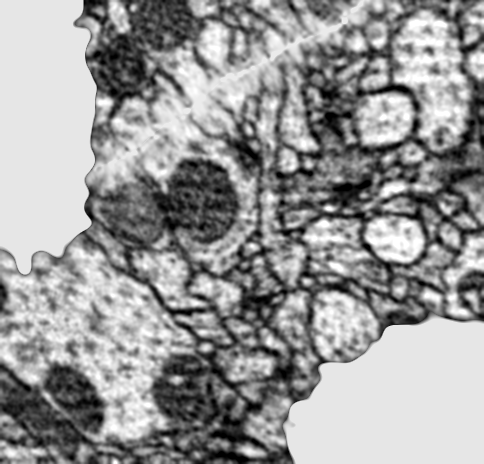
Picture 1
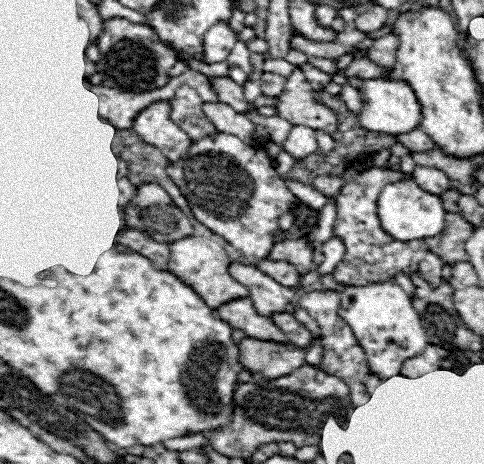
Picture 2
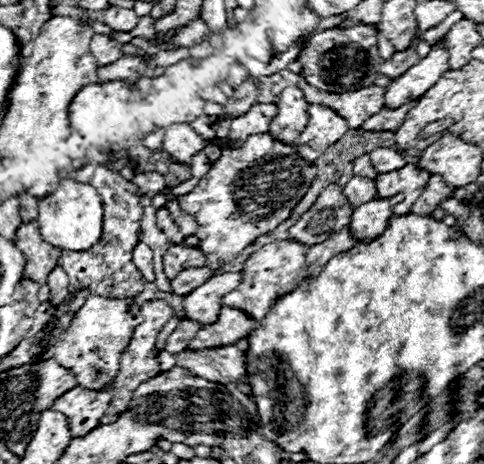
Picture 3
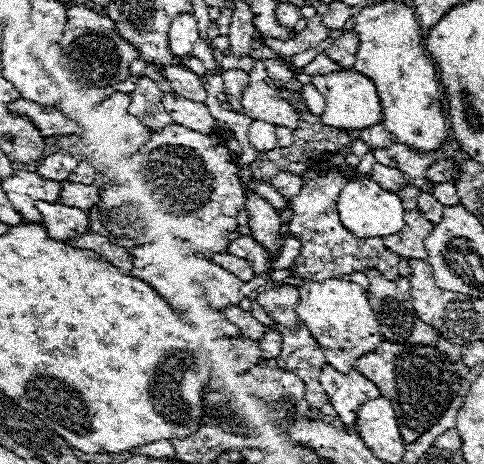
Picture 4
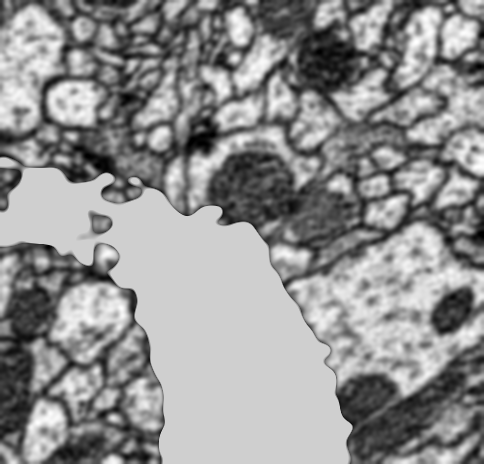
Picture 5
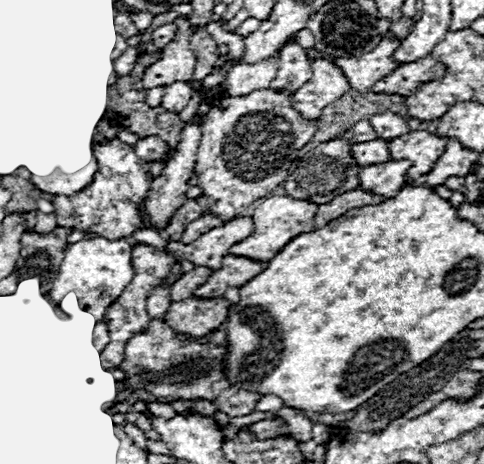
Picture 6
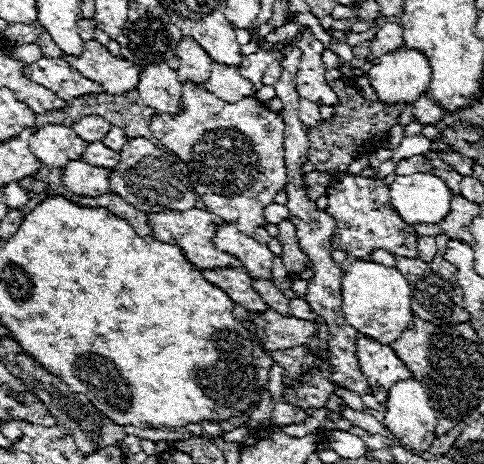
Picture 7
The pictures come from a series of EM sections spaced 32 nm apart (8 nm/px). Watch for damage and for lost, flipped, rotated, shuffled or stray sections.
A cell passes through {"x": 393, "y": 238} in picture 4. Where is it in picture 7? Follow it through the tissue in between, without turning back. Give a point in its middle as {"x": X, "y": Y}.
{"x": 458, "y": 225}

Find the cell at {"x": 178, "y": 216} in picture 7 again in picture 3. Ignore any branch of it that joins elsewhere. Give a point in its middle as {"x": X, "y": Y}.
{"x": 279, "y": 266}

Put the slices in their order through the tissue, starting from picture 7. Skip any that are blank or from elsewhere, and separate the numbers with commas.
7, 1, 5, 6, 4, 2, 3

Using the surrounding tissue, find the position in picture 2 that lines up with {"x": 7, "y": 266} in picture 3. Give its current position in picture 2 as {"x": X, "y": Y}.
{"x": 482, "y": 253}

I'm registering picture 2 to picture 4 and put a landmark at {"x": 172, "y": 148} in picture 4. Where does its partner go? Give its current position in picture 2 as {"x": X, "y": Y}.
{"x": 211, "y": 153}

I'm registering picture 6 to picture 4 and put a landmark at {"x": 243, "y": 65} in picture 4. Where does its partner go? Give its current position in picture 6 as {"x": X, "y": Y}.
{"x": 197, "y": 29}

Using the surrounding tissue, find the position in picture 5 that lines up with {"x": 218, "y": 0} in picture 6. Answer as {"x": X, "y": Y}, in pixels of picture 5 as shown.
{"x": 205, "y": 38}

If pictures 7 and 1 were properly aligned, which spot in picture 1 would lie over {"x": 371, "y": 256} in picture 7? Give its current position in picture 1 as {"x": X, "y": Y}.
{"x": 340, "y": 282}

